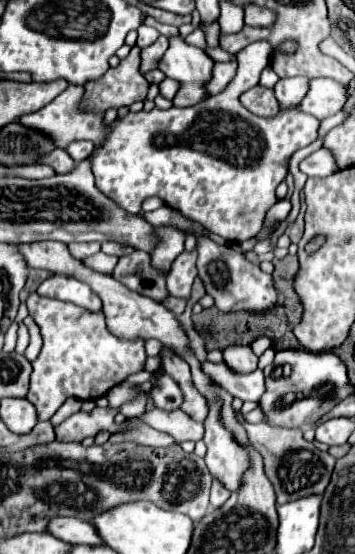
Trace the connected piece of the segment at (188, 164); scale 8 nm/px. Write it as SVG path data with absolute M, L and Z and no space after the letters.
M256 40L248 44L244 50L236 54L238 72L234 80L220 94L208 96L194 106L186 106L186 108L172 106L168 110L152 108L150 112L140 110L136 114L128 112L124 118L104 124L104 114L80 108L80 102L84 98L84 86L68 86L58 98L54 98L54 102L46 104L42 110L34 114L22 116L20 122L26 128L46 134L54 142L54 146L60 146L60 142L74 142L74 140L94 142L90 164L92 164L92 174L96 178L96 186L102 194L114 200L122 210L130 214L138 214L144 198L158 196L166 202L166 206L202 224L208 232L224 238L226 242L242 242L260 232L266 210L272 204L276 204L274 190L288 174L290 156L298 148L308 146L316 140L318 124L320 124L314 116L298 110L298 104L306 96L308 84L310 84L310 80L304 76L278 80L273 90L276 99L280 102L280 112L274 118L260 118L240 104L238 100L240 94L258 84L260 72L270 64L270 56L272 56L270 42Z

